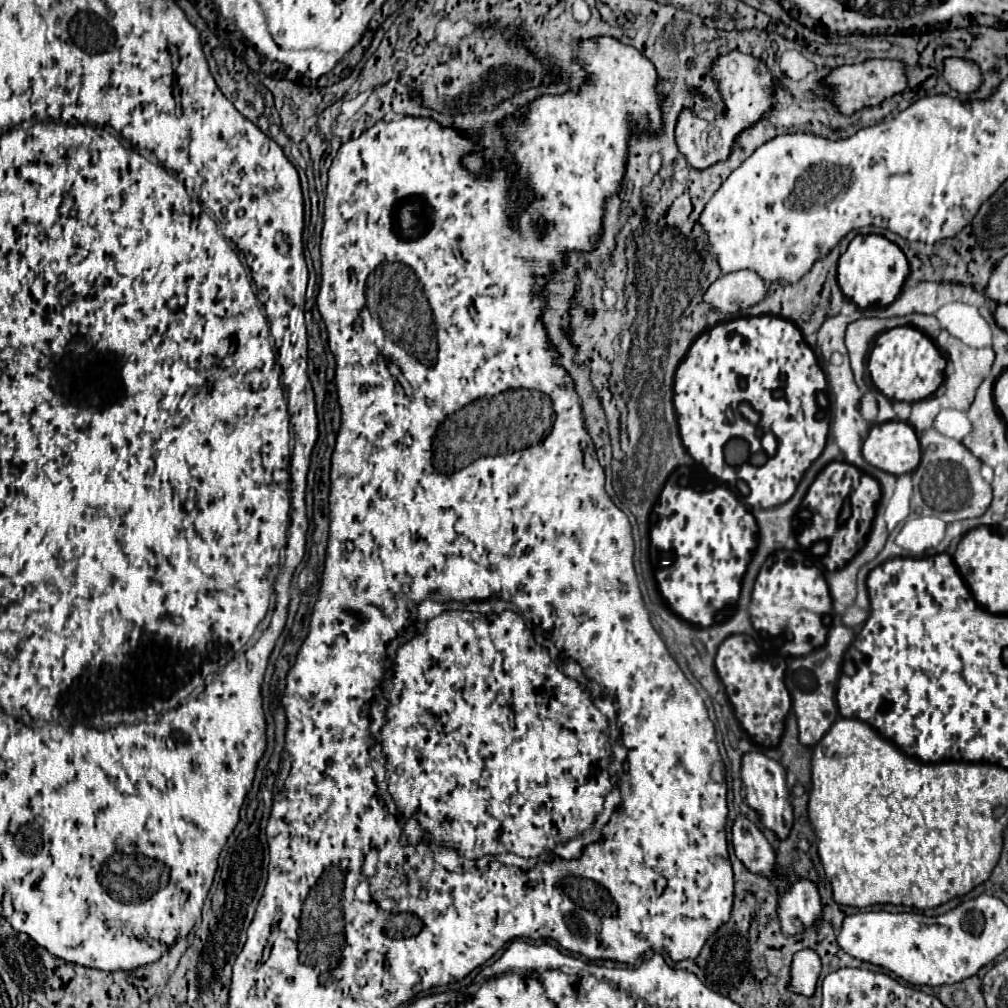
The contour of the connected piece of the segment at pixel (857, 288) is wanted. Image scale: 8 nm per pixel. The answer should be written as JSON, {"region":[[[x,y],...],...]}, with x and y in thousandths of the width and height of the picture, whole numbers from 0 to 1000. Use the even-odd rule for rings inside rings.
{"region":[[[850,233],[840,249],[832,257],[830,279],[840,297],[850,305],[880,305],[894,291],[894,285],[902,273],[902,261],[896,249],[874,233]]]}

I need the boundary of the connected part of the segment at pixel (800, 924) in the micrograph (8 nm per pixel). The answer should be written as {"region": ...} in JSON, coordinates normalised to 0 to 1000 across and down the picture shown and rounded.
{"region":[[[797,870],[789,872],[789,876],[773,888],[771,906],[779,928],[797,926],[805,916],[811,916],[816,906],[811,878]]]}

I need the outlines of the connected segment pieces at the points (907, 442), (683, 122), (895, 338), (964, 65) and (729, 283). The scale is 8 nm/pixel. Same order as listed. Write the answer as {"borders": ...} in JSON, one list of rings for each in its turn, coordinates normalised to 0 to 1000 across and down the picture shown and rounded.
{"borders":[[[[878,418],[866,422],[856,439],[856,453],[860,459],[878,469],[904,469],[914,455],[910,430],[898,418]]],[[[727,51],[719,57],[713,57],[713,61],[705,68],[707,76],[713,82],[713,90],[719,98],[719,112],[713,114],[705,124],[701,124],[699,118],[691,116],[688,110],[678,108],[672,120],[672,144],[674,150],[682,156],[684,164],[689,168],[699,168],[711,160],[717,160],[725,154],[727,148],[727,138],[733,134],[739,126],[749,124],[761,108],[765,108],[765,98],[767,98],[767,78],[763,68],[757,64],[747,55],[737,55],[733,51]]],[[[888,324],[874,330],[862,352],[860,366],[868,384],[886,398],[914,398],[926,392],[938,376],[938,354],[924,334],[910,324]]],[[[939,57],[936,61],[936,74],[938,80],[951,92],[965,92],[975,82],[971,64],[955,57]]],[[[729,269],[715,273],[697,293],[697,299],[713,311],[729,313],[761,293],[761,281],[753,279],[745,269]]]]}

